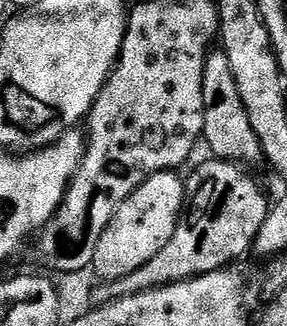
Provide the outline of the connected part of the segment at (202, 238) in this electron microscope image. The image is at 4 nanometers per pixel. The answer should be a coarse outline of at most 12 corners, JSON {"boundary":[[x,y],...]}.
{"boundary":[[208,161],[174,238],[113,297],[219,272],[253,251],[270,199]]}

